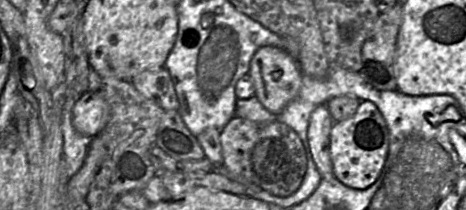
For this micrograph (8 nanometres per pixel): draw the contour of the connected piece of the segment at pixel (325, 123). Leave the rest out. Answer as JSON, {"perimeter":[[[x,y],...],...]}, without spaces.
{"perimeter":[[[325,105],[317,106],[309,119],[308,143],[316,168],[323,178],[335,178],[330,156],[330,132],[334,123]]]}

